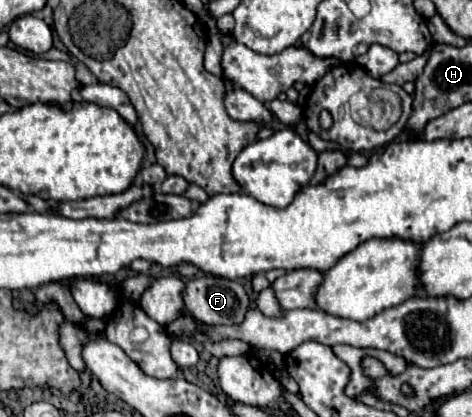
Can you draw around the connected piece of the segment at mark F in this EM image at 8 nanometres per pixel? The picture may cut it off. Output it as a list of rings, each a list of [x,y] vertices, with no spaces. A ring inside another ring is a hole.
[[[202,276],[186,282],[186,310],[204,324],[240,324],[250,308],[242,284],[218,276]]]

